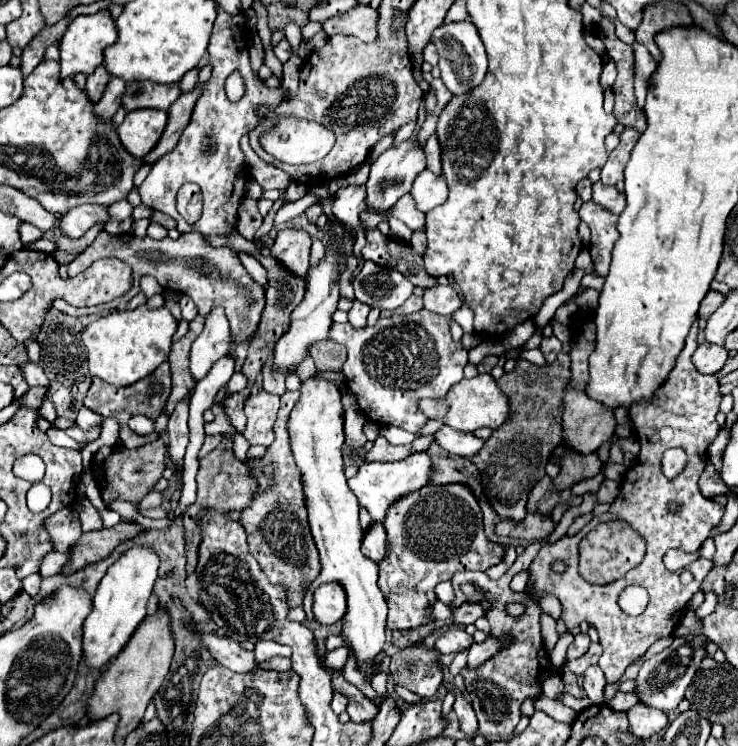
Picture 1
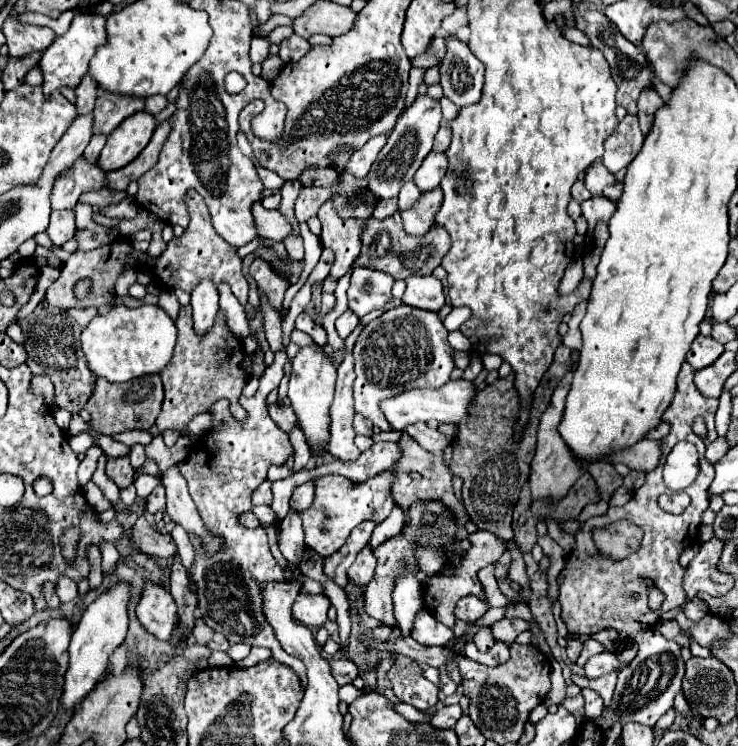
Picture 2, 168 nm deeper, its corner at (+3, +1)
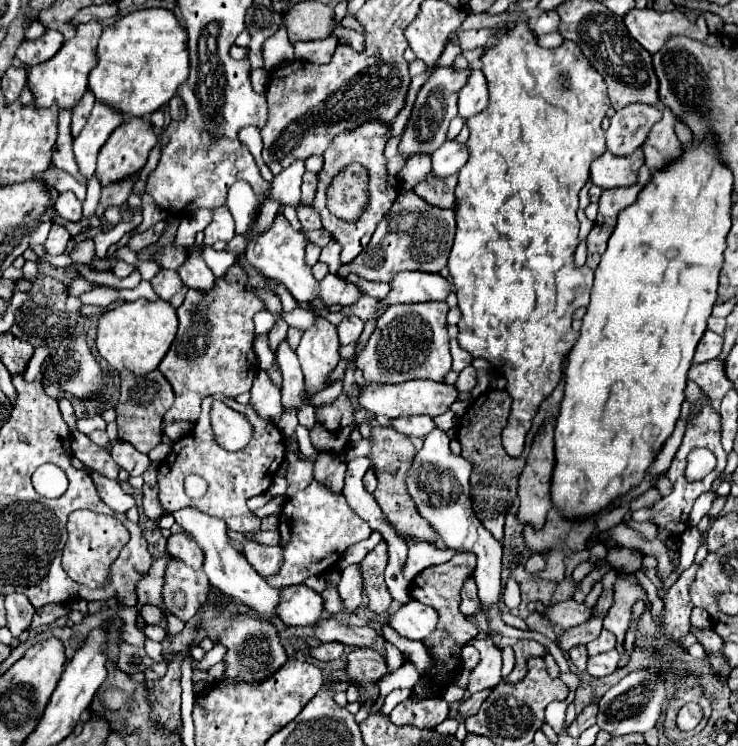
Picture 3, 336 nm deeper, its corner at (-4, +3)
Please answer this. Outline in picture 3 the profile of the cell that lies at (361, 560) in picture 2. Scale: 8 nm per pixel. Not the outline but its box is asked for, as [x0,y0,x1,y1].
[339,565,363,613]

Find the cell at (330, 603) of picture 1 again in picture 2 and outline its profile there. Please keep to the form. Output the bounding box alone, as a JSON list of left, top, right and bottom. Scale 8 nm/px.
[292,593,330,627]

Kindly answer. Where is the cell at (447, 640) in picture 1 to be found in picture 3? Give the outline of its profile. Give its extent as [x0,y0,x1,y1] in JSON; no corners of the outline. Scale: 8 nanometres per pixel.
[387,599,435,641]

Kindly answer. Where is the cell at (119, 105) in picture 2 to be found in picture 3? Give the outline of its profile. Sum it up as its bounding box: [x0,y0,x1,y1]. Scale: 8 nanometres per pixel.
[73,105,123,181]

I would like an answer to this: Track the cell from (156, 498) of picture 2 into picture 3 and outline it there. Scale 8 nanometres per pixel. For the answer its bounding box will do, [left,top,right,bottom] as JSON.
[157,395,285,533]

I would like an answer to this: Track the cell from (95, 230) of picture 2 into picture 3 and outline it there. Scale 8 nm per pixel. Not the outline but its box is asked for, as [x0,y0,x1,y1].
[33,166,86,203]

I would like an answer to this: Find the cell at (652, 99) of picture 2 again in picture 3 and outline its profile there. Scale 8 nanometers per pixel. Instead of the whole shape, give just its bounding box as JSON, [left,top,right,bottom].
[643,109,683,171]

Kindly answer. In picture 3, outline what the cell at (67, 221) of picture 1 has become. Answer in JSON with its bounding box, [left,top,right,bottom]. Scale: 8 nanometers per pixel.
[43,225,71,255]

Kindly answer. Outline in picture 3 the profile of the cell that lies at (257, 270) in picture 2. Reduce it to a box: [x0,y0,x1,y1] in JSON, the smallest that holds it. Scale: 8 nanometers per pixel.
[159,265,265,423]

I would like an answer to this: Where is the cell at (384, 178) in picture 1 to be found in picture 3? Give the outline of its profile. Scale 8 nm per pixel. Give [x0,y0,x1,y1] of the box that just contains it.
[399,67,471,157]

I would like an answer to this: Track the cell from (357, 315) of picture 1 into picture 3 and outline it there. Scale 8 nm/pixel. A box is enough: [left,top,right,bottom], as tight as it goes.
[337,313,363,345]

